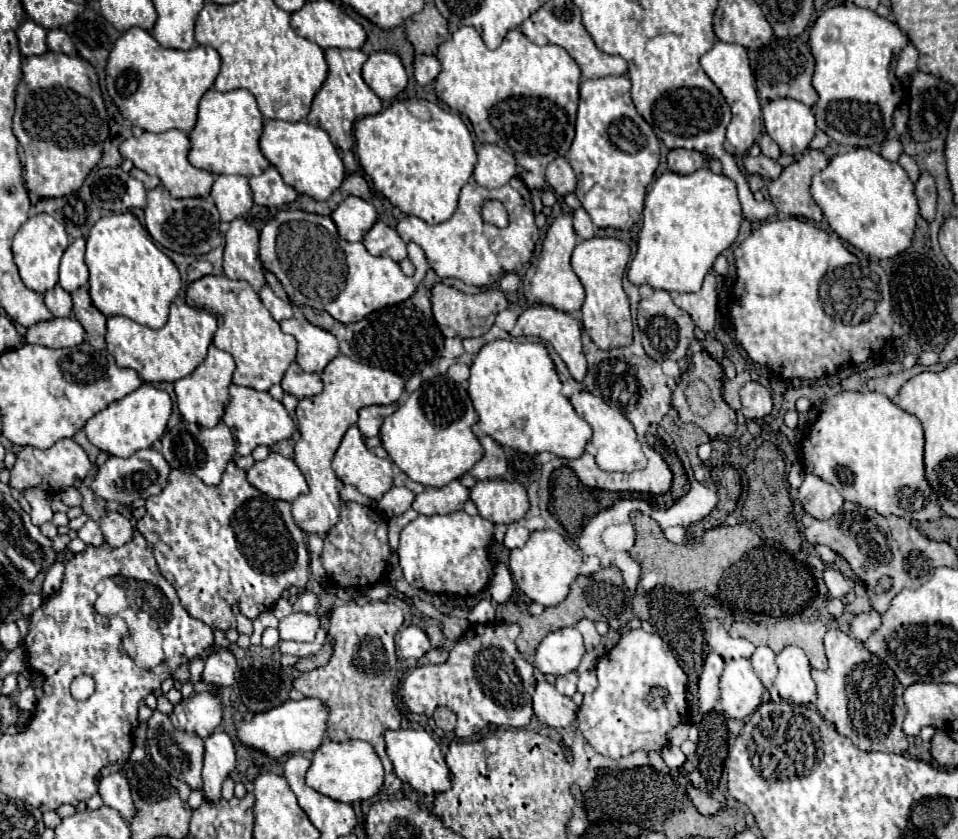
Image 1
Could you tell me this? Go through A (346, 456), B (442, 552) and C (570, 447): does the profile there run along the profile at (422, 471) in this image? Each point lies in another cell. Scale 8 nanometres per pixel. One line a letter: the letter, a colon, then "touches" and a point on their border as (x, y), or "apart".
A: touches (390, 460)
B: apart
C: touches (473, 407)

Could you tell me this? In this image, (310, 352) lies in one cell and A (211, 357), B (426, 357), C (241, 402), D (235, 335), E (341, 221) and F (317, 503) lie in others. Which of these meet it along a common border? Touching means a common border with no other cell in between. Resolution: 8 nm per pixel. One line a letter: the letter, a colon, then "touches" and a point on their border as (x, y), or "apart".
A: apart
B: touches (322, 328)
C: apart
D: touches (292, 336)
E: apart
F: touches (327, 363)

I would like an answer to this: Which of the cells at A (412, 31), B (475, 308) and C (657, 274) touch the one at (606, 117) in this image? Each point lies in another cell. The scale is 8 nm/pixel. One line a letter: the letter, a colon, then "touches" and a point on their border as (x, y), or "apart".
A: apart
B: apart
C: touches (644, 199)

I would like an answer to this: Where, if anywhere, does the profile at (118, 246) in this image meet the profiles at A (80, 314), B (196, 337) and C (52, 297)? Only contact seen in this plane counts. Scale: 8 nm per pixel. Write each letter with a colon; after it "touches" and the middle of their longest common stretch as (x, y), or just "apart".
A: touches (95, 305)
B: touches (142, 323)
C: apart

